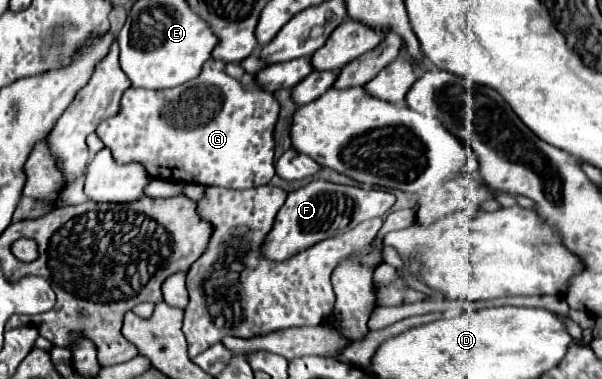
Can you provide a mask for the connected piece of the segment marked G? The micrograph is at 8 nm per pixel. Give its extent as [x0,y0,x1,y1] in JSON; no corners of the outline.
[95,60,279,190]

